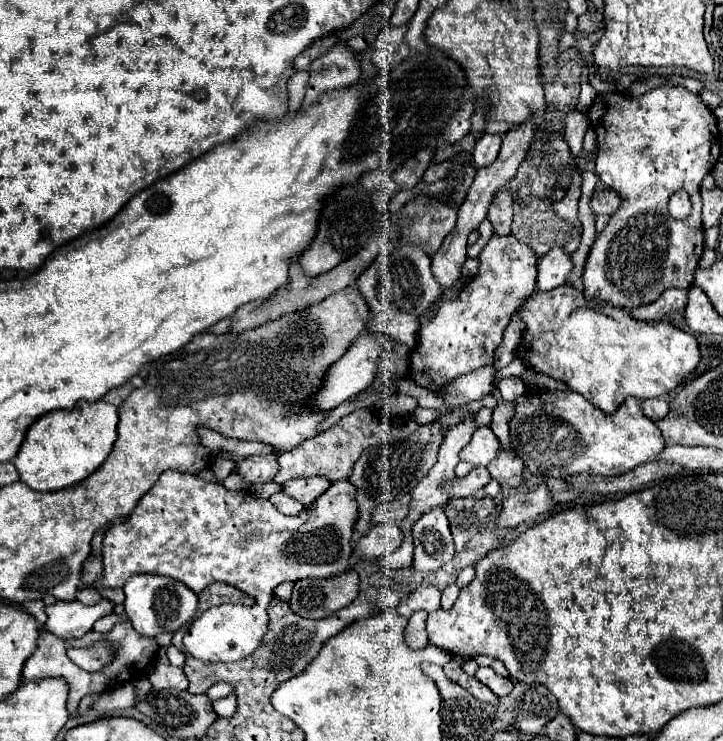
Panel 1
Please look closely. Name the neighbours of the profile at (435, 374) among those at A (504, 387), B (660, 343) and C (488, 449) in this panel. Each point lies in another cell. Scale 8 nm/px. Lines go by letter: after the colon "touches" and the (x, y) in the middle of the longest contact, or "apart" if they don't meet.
A: apart
B: touches (525, 301)
C: apart

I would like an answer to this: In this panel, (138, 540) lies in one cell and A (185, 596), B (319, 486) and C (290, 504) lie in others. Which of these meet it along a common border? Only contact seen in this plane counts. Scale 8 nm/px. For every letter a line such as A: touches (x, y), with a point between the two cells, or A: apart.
A: touches (162, 575)
B: touches (318, 496)
C: touches (284, 512)

